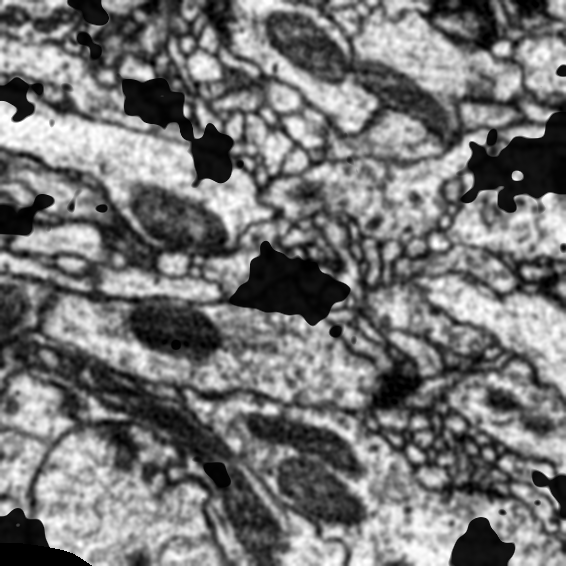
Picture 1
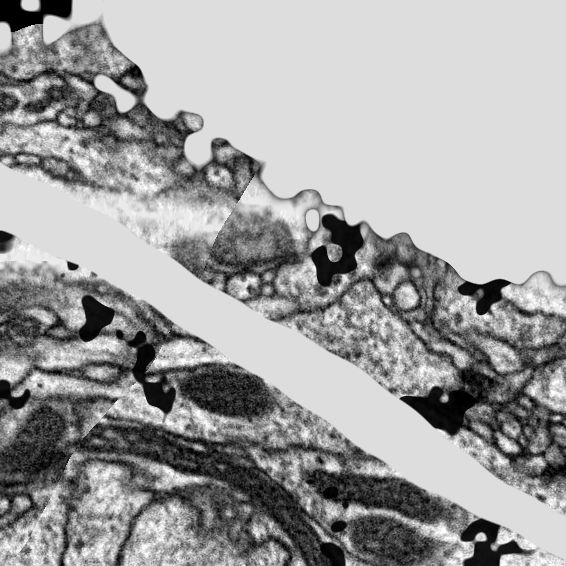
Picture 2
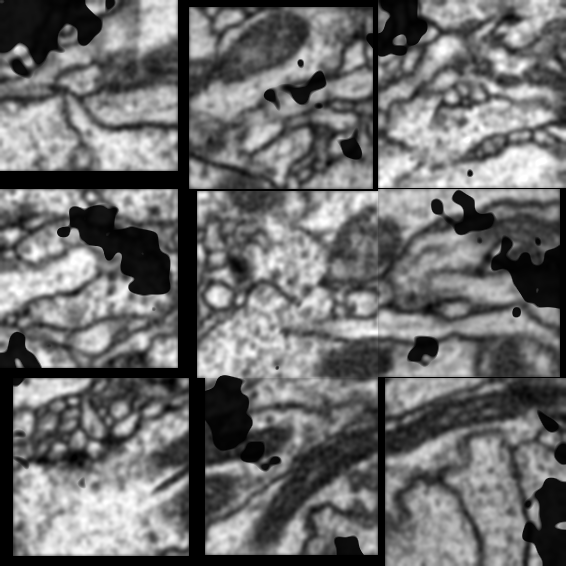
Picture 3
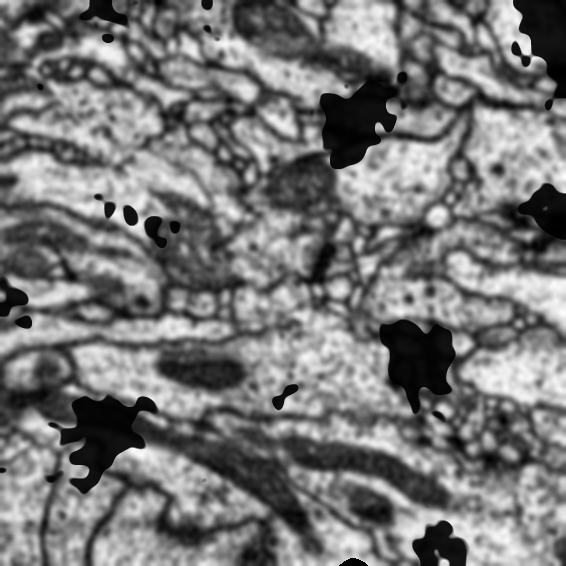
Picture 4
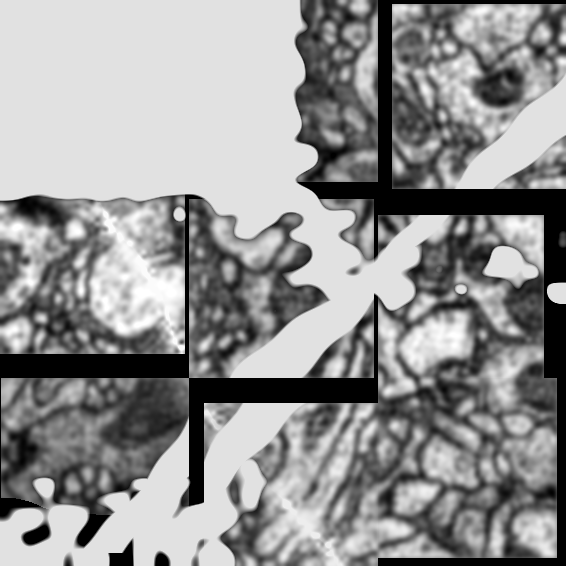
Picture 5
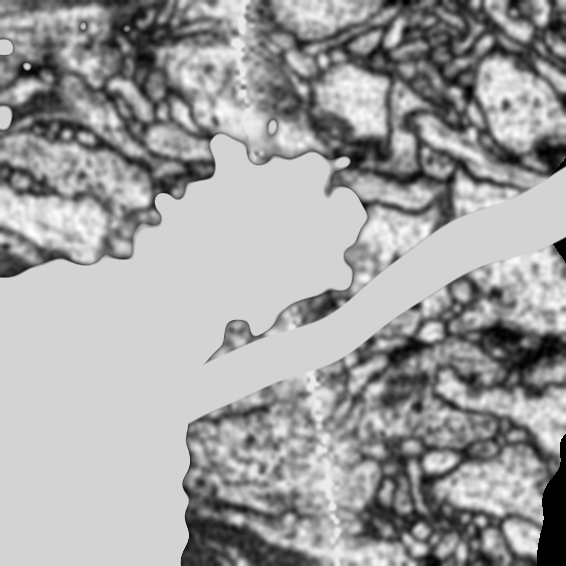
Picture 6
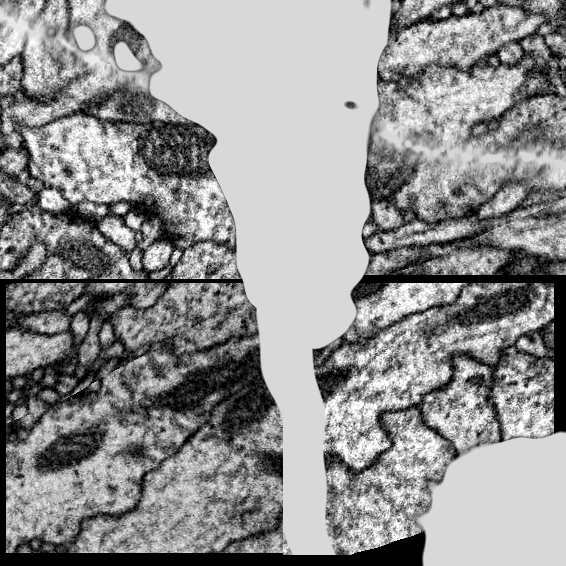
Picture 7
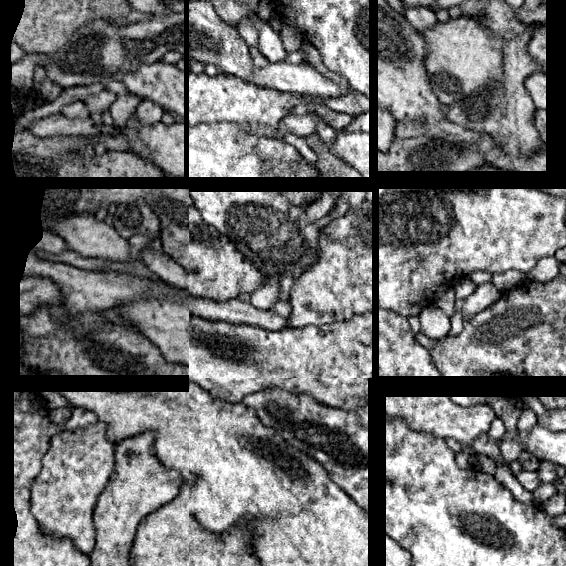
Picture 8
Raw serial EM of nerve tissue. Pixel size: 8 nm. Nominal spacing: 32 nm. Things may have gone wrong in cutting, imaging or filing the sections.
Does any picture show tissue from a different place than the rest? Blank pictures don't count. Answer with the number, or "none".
5

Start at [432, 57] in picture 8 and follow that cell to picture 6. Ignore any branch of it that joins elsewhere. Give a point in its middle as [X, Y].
[351, 104]

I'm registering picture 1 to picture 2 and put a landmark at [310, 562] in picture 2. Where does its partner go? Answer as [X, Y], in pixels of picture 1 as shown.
[231, 502]

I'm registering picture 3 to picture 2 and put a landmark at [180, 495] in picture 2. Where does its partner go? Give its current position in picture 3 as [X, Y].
[413, 476]

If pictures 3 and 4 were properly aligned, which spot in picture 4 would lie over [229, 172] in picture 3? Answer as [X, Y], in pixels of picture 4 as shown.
[315, 159]

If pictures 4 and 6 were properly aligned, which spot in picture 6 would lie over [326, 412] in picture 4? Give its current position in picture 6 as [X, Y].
[283, 514]

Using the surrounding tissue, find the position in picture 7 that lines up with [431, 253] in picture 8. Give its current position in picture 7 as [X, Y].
[165, 185]

